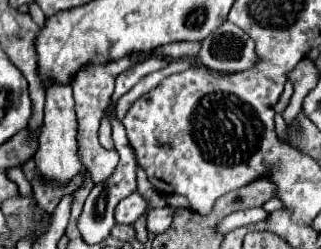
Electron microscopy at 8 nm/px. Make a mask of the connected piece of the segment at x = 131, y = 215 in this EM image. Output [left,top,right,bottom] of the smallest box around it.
[115,193,147,223]

